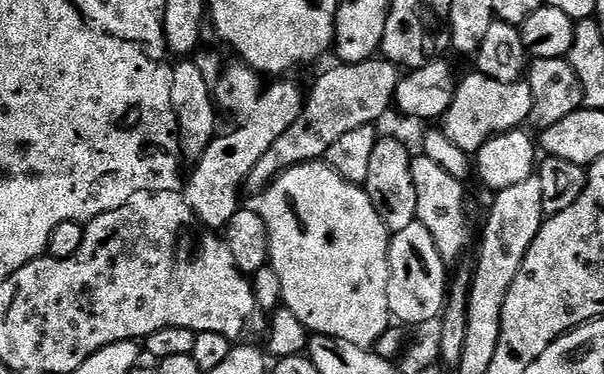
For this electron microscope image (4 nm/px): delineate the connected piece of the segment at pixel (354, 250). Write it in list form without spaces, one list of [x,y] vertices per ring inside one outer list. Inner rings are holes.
[[[325,162],[295,164],[273,180],[261,193],[257,212],[267,224],[269,263],[280,278],[281,303],[296,314],[310,334],[373,349],[374,343],[392,327],[388,306],[390,237],[365,187],[348,182]]]

